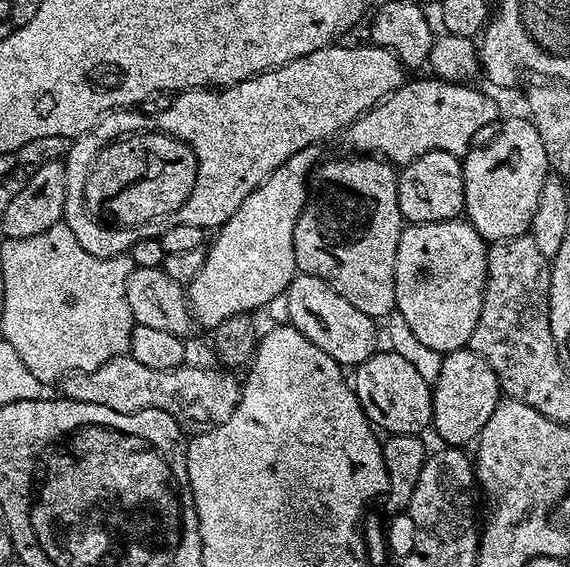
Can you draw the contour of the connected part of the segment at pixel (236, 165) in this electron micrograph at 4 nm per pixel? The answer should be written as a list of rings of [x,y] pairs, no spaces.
[[[335,43],[320,51],[312,51],[312,55],[304,55],[235,85],[183,89],[174,97],[172,107],[153,114],[153,124],[162,132],[186,142],[198,161],[192,195],[188,195],[186,202],[170,214],[170,225],[200,227],[203,231],[221,229],[236,207],[240,207],[240,203],[244,203],[244,199],[248,199],[248,195],[252,195],[252,191],[256,191],[256,187],[260,187],[289,157],[309,150],[309,145],[340,132],[345,125],[346,128],[353,126],[368,110],[402,88],[408,75],[396,55],[373,43],[365,43],[359,49],[349,49],[342,44],[346,43]]]

